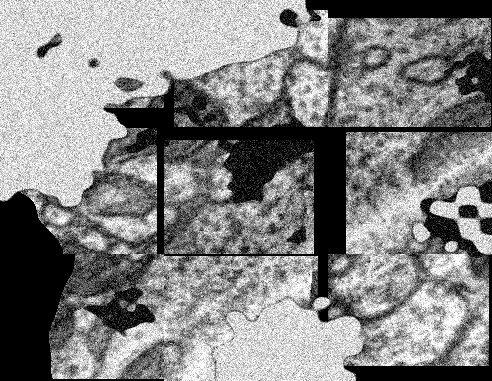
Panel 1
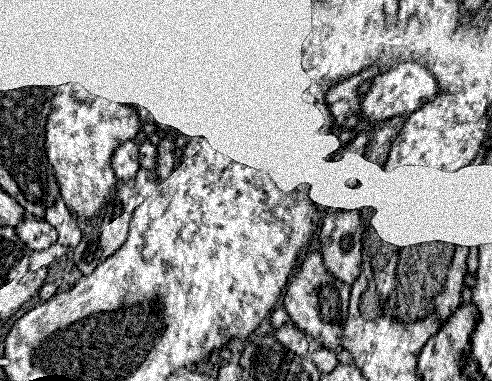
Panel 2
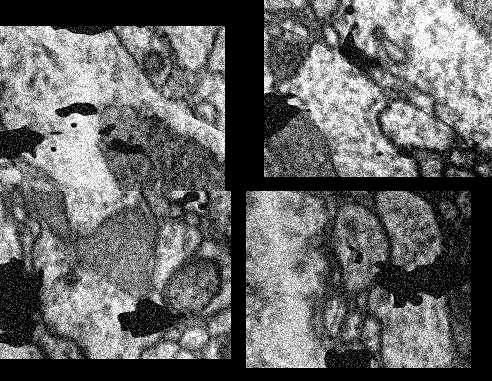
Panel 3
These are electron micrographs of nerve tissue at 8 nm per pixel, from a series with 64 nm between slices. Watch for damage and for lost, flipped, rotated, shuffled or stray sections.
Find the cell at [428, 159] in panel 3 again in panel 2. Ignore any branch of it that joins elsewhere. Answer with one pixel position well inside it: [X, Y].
[384, 133]

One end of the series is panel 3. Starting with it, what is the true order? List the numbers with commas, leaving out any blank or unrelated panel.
3, 1, 2

